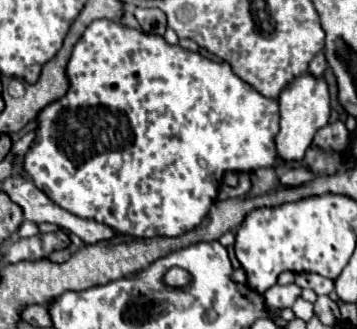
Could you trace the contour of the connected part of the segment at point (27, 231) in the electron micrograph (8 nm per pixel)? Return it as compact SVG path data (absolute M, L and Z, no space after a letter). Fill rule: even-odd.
M25 220L23 224L19 226L19 230L17 230L17 236L19 236L19 238L31 238L31 236L37 234L40 234L38 224L29 220Z

